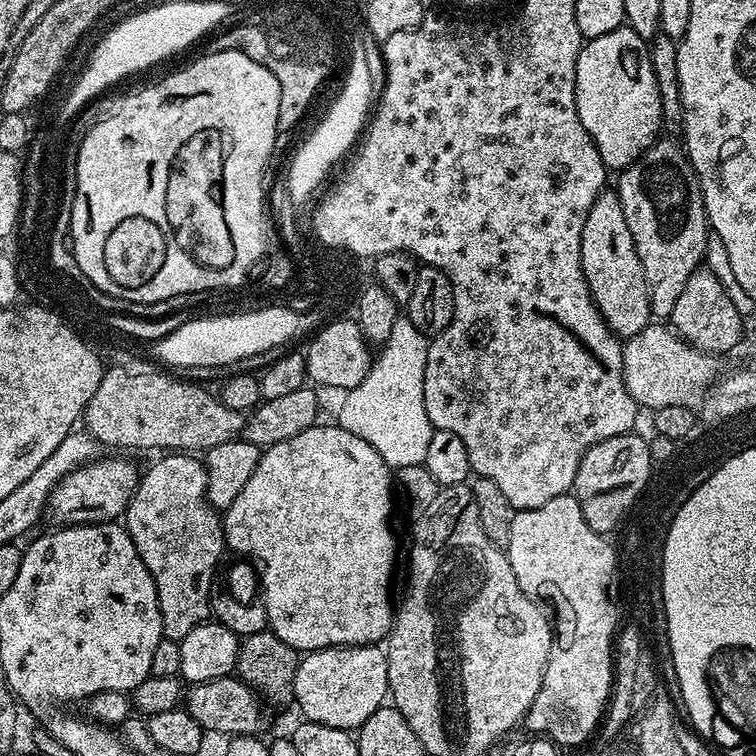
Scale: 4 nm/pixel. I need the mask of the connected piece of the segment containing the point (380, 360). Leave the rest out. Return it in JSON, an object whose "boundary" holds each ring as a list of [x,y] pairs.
{"boundary":[[[406,314],[397,315],[389,338],[381,347],[381,354],[373,361],[366,378],[357,387],[348,391],[348,400],[342,408],[342,429],[356,434],[363,441],[378,450],[380,457],[392,468],[421,464],[425,460],[427,447],[434,431],[426,414],[425,406],[425,368],[429,354],[429,337],[418,330]]]}

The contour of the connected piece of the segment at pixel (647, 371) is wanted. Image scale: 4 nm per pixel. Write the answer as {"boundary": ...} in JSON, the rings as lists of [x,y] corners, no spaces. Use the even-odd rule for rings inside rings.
{"boundary":[[[652,322],[638,334],[627,337],[624,349],[624,381],[628,393],[635,398],[641,409],[655,410],[666,406],[690,407],[693,402],[701,401],[705,385],[717,379],[715,355],[702,352],[687,340],[683,340],[671,327]]]}

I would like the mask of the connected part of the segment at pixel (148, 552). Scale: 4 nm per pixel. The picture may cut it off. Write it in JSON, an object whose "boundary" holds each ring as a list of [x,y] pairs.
{"boundary":[[[164,454],[140,477],[122,527],[136,548],[136,557],[152,575],[167,639],[179,641],[209,619],[208,591],[220,555],[226,552],[222,520],[206,503],[204,465],[192,454]]]}

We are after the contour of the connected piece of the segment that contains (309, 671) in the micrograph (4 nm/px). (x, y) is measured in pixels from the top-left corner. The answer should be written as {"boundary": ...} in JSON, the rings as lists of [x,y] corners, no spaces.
{"boundary":[[[333,646],[322,648],[319,652],[307,653],[301,659],[296,677],[292,683],[292,694],[295,707],[300,707],[300,712],[305,721],[334,726],[345,730],[358,730],[370,718],[370,714],[377,712],[389,699],[388,690],[388,658],[385,649],[380,646],[357,646],[345,648]]]}

